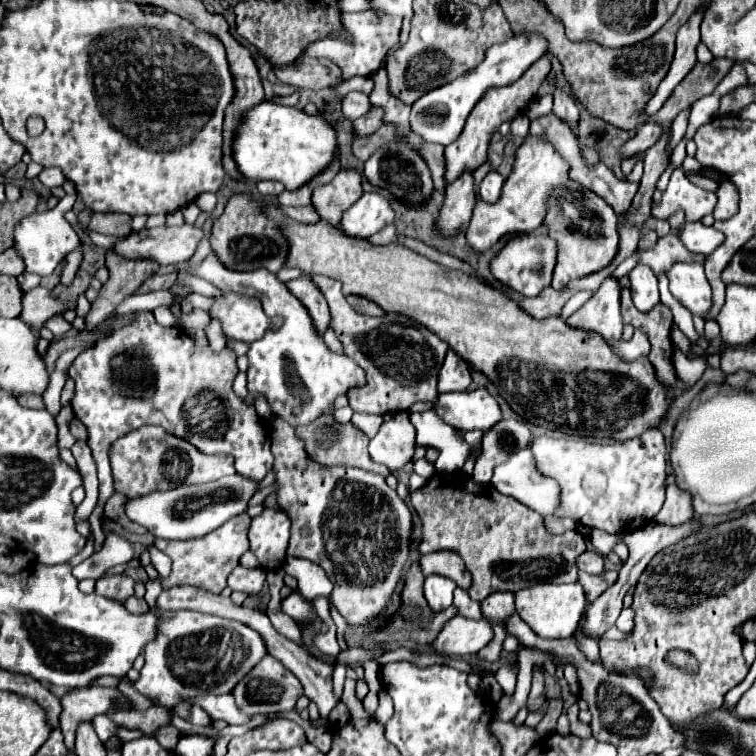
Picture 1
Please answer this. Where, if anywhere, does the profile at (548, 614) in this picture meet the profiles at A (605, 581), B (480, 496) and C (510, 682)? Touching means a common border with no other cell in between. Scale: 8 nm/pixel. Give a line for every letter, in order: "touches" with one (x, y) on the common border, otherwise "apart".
A: touches (583, 591)
B: touches (547, 582)
C: apart

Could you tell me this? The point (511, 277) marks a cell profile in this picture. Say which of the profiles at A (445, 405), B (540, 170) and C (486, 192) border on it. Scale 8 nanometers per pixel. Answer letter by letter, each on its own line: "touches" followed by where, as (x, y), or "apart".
A: apart
B: touches (523, 232)
C: apart

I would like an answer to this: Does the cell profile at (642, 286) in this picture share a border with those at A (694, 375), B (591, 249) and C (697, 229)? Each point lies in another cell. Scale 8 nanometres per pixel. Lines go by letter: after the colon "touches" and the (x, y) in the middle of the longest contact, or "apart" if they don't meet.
A: apart
B: apart
C: apart

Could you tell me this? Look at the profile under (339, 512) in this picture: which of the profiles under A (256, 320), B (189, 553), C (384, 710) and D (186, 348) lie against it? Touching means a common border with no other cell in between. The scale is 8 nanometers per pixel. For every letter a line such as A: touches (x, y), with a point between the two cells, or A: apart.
A: apart
B: apart
C: apart
D: touches (270, 447)

